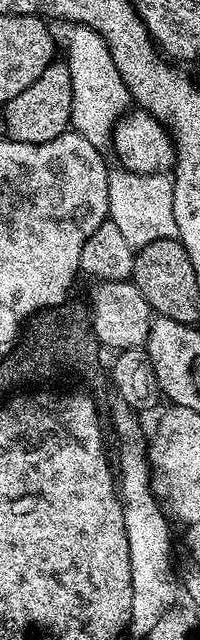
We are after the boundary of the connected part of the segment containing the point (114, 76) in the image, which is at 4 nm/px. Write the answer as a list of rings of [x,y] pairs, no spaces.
[[[73,25],[70,30],[71,125],[87,143],[105,147],[110,144],[113,126],[130,112],[131,98],[104,38],[87,25]]]

